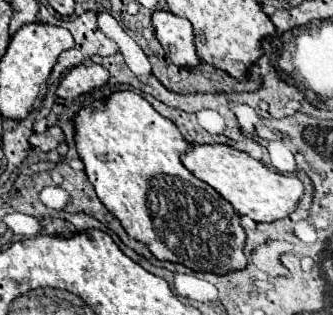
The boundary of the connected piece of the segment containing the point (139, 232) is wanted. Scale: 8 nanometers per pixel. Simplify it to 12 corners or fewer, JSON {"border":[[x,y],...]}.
{"border":[[141,94],[73,114],[97,198],[159,260],[227,274],[245,232]]}

